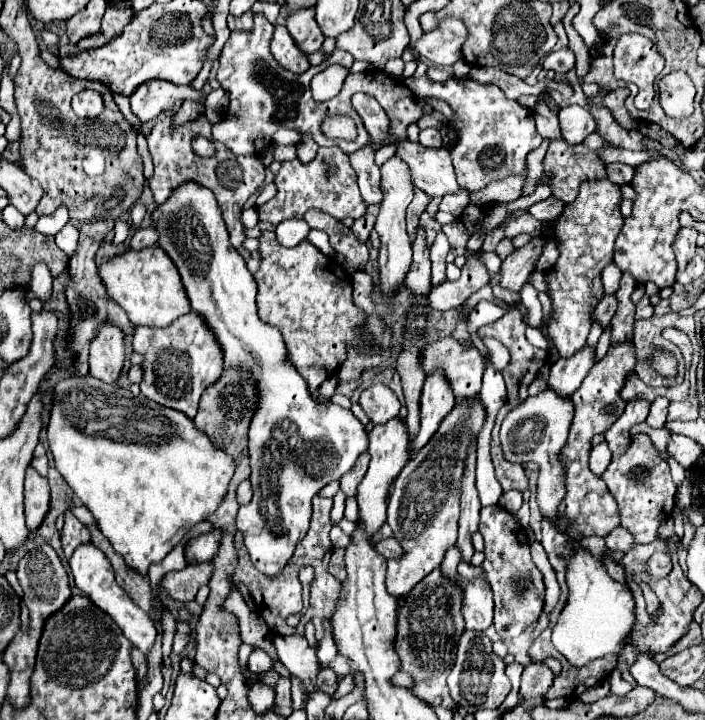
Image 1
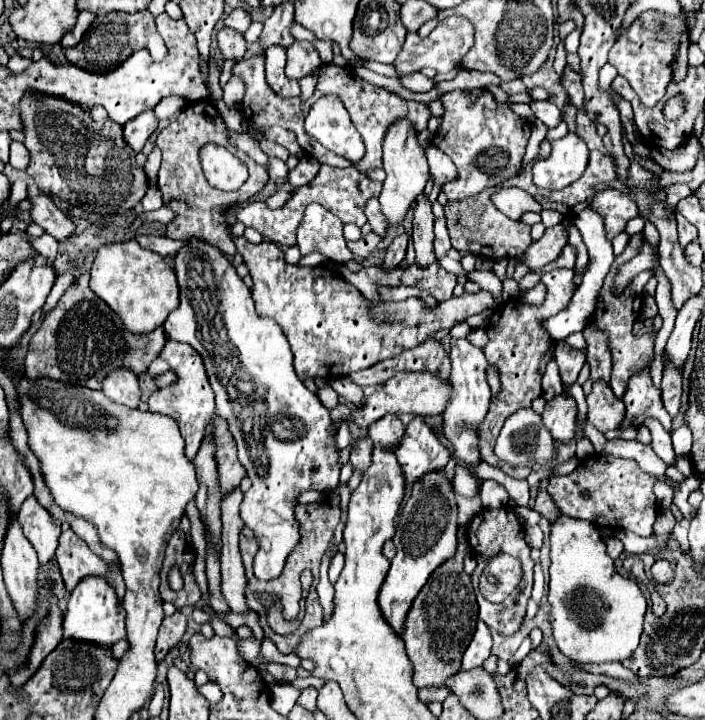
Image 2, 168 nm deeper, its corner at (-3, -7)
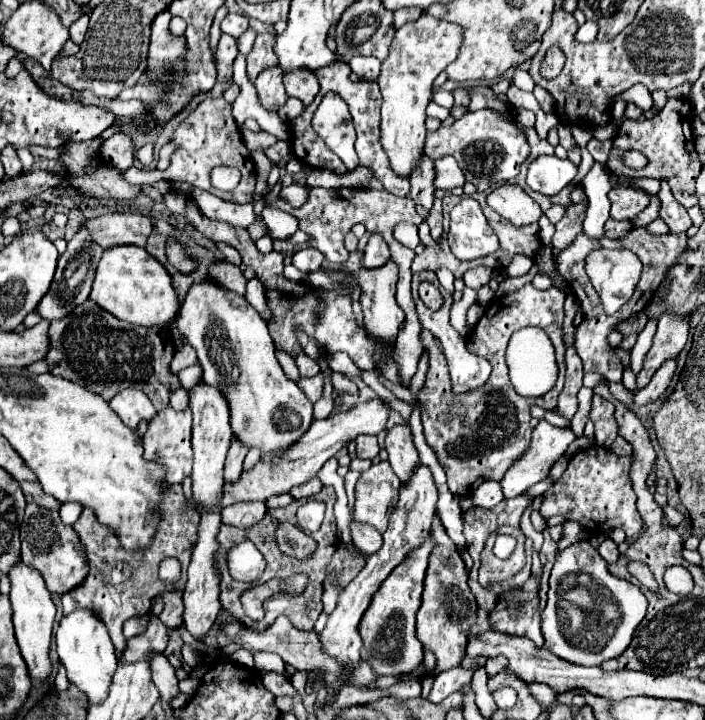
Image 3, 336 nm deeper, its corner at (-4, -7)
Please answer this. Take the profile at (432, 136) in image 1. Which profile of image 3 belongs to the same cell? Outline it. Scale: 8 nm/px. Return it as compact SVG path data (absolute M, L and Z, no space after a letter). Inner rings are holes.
M446 155L434 161L434 171L436 171L436 179L434 179L434 189L454 189L454 187L464 187L466 177L462 173L462 169L458 167L458 163L454 161L454 157Z

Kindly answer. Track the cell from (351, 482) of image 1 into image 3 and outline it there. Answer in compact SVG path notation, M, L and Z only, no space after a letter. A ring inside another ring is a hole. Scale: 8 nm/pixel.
M362 435L362 437L356 439L356 455L358 455L358 459L374 459L378 455L378 451L380 451L380 447L378 447L376 437Z

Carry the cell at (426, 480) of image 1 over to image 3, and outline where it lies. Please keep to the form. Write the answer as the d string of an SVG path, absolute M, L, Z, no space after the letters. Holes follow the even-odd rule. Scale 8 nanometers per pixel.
M426 533L424 543L418 549L414 549L414 557L410 557L410 561L404 561L402 565L398 565L398 569L394 569L394 573L390 573L390 577L372 597L372 603L362 617L362 659L366 659L372 665L372 669L380 675L402 675L416 669L422 663L422 645L416 639L414 617L420 607L430 549L434 549L434 541L430 541L430 533Z

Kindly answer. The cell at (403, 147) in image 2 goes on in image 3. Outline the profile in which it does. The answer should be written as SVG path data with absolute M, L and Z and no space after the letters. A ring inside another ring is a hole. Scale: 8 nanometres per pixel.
M422 13L414 23L402 25L390 45L390 55L382 63L378 77L382 93L382 149L390 159L390 167L400 177L410 177L410 173L420 165L426 141L426 105L432 97L432 81L458 57L462 47L462 29L450 21L440 21Z

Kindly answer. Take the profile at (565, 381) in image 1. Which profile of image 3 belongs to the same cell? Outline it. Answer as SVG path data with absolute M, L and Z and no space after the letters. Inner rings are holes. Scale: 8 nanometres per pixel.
M542 419L534 433L532 443L526 455L522 455L520 461L516 461L500 481L504 497L518 497L524 493L530 485L542 481L554 461L558 461L568 445L576 439L572 429L560 429L550 425L546 419Z

